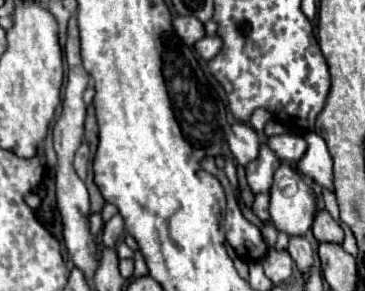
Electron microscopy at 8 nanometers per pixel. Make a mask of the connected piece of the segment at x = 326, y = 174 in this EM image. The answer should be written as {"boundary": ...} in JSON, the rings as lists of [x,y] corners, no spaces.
{"boundary":[[[315,132],[307,134],[307,152],[295,164],[295,168],[303,176],[309,176],[313,182],[317,182],[321,188],[333,192],[333,160],[325,140]]]}

